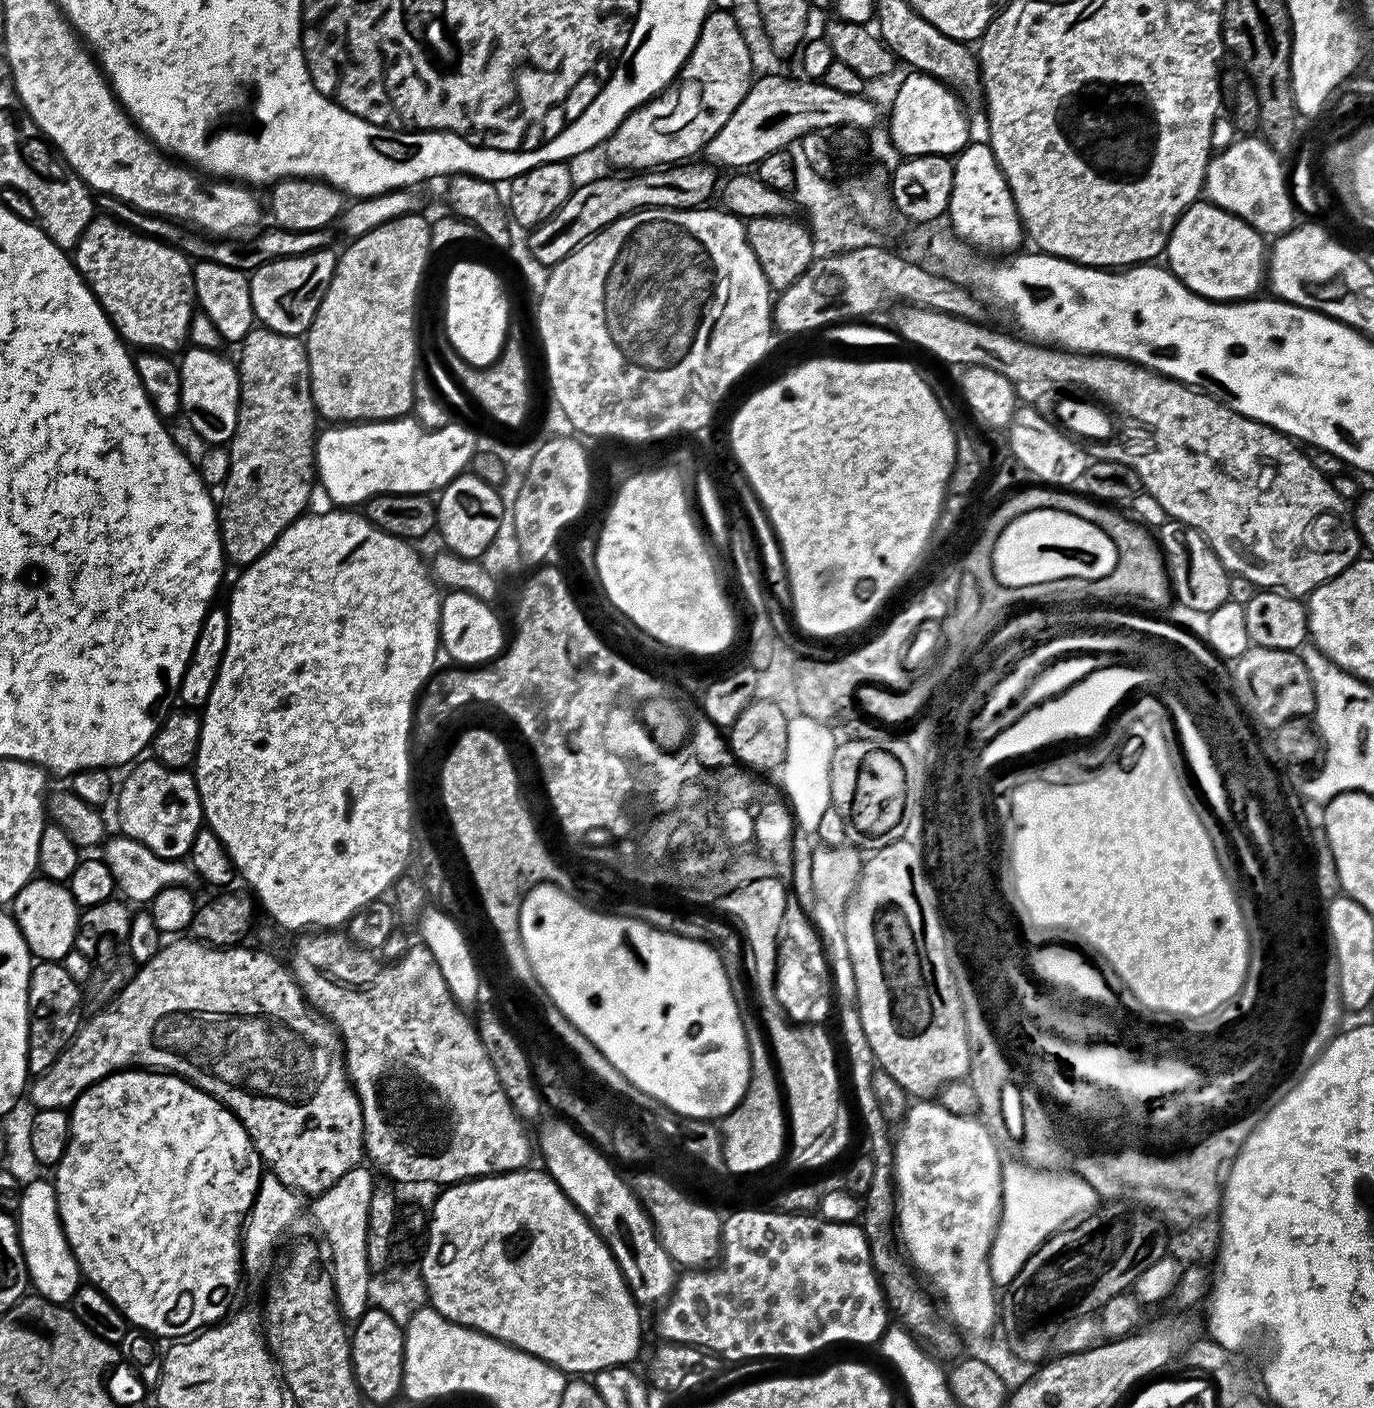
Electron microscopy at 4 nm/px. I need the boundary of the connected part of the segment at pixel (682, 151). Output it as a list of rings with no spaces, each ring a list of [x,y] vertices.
[[[678,88],[675,104],[652,100],[632,112],[614,137],[613,160],[620,166],[652,168],[661,164],[678,164],[695,157],[692,155],[696,153],[699,155],[718,130],[706,122],[705,115],[700,116],[696,112],[698,102],[686,100],[698,100],[698,96],[684,96],[684,91]]]

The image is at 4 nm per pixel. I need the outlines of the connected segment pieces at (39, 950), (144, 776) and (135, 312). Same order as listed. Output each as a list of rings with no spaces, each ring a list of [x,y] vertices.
[[[33,878],[13,898],[10,915],[20,928],[28,950],[37,961],[63,961],[76,946],[76,928],[80,924],[81,909],[72,897],[67,883],[47,878]]]
[[[155,758],[143,760],[141,759],[131,769],[133,772],[125,778],[124,789],[121,792],[119,789],[119,831],[131,840],[142,842],[142,846],[167,860],[187,857],[191,853],[194,838],[205,823],[200,792],[196,788],[196,777],[188,770],[168,768]]]
[[[96,218],[84,231],[84,236],[74,249],[74,263],[96,295],[97,302],[104,308],[104,313],[120,333],[121,340],[129,345],[137,344],[137,349],[161,354],[176,354],[172,352],[181,351],[180,343],[187,338],[188,327],[192,324],[196,284],[192,280],[193,261],[179,247],[151,240],[149,236],[125,228],[111,218]]]

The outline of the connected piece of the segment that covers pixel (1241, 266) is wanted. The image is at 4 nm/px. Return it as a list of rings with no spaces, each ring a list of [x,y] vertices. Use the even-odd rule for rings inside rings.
[[[1207,202],[1191,204],[1176,219],[1168,235],[1166,267],[1205,300],[1235,302],[1253,295],[1252,279],[1262,252],[1255,248],[1258,233],[1242,218]]]

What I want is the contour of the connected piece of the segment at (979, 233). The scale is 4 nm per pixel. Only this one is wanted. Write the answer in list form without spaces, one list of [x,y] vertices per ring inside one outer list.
[[[969,143],[963,152],[955,157],[954,182],[948,199],[947,219],[952,219],[951,231],[973,249],[1012,248],[1022,240],[1022,225],[1016,212],[1012,191],[998,166],[996,156],[987,143]]]

